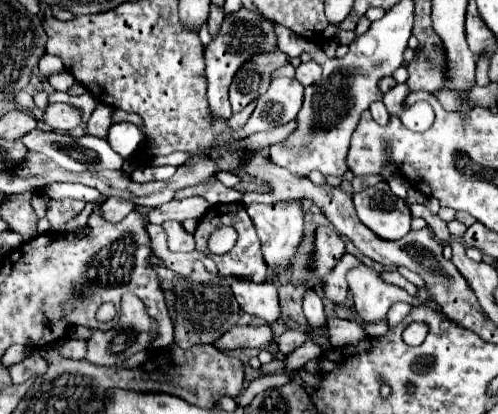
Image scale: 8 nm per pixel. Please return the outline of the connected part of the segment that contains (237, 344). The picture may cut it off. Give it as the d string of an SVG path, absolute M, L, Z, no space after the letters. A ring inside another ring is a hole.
M260 325L260 327L240 327L228 329L218 341L214 341L214 347L222 353L234 351L234 349L246 349L246 347L260 347L264 349L272 339L272 327Z

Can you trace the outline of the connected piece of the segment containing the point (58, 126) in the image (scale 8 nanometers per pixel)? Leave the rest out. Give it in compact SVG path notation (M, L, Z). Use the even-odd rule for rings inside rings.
M48 103L42 115L42 121L50 125L54 131L70 131L80 125L82 113L66 103Z

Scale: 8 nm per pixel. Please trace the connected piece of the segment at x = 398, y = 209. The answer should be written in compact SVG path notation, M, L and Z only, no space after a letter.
M386 181L356 193L354 205L360 221L380 239L398 241L410 231L410 209L390 191Z

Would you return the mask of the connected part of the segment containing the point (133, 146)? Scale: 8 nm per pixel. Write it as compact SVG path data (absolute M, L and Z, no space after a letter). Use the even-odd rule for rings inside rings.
M114 123L108 133L108 143L118 155L130 159L144 145L144 135L134 123Z

